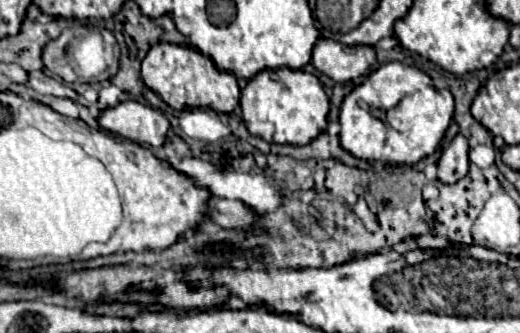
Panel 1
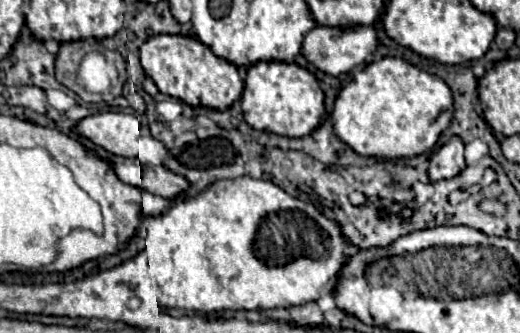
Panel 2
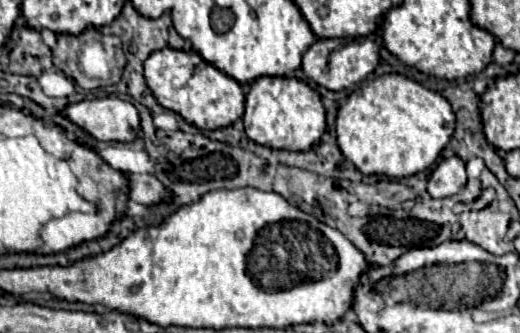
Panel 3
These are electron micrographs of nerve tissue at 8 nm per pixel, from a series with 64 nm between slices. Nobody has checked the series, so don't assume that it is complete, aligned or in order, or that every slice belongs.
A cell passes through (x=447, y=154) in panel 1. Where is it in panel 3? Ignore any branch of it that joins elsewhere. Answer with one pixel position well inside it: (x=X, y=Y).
(x=447, y=180)

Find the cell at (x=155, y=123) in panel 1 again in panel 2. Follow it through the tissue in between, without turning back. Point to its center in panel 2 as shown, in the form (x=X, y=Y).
(x=120, y=134)

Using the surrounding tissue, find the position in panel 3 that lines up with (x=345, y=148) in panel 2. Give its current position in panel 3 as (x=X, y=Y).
(x=347, y=162)

